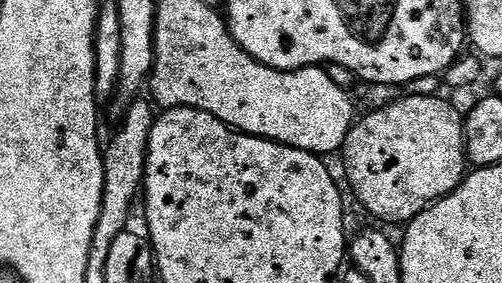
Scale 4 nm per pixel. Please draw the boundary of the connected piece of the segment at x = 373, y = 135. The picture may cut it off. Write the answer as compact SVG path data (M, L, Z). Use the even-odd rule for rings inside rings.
M409 93L405 98L400 98L397 102L392 102L389 106L384 106L381 110L372 110L364 119L357 121L352 127L342 147L344 162L348 165L348 182L352 185L352 190L356 193L356 198L373 214L376 218L381 218L384 222L401 222L407 224L412 219L417 218L423 210L433 206L439 198L446 197L450 192L454 192L466 177L466 155L464 153L464 118L459 114L444 96L431 98L430 96L414 96Z

